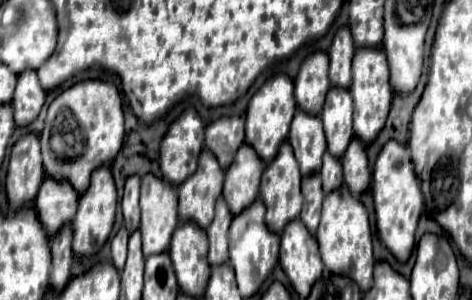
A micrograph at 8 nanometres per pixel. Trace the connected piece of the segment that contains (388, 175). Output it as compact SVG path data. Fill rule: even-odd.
M391 140L383 146L383 150L375 162L371 192L373 192L373 200L375 200L377 232L379 232L381 242L399 262L407 262L413 252L413 246L415 246L415 232L417 232L419 216L423 212L421 184L417 180L413 160L409 156L407 146L395 142L395 140Z

